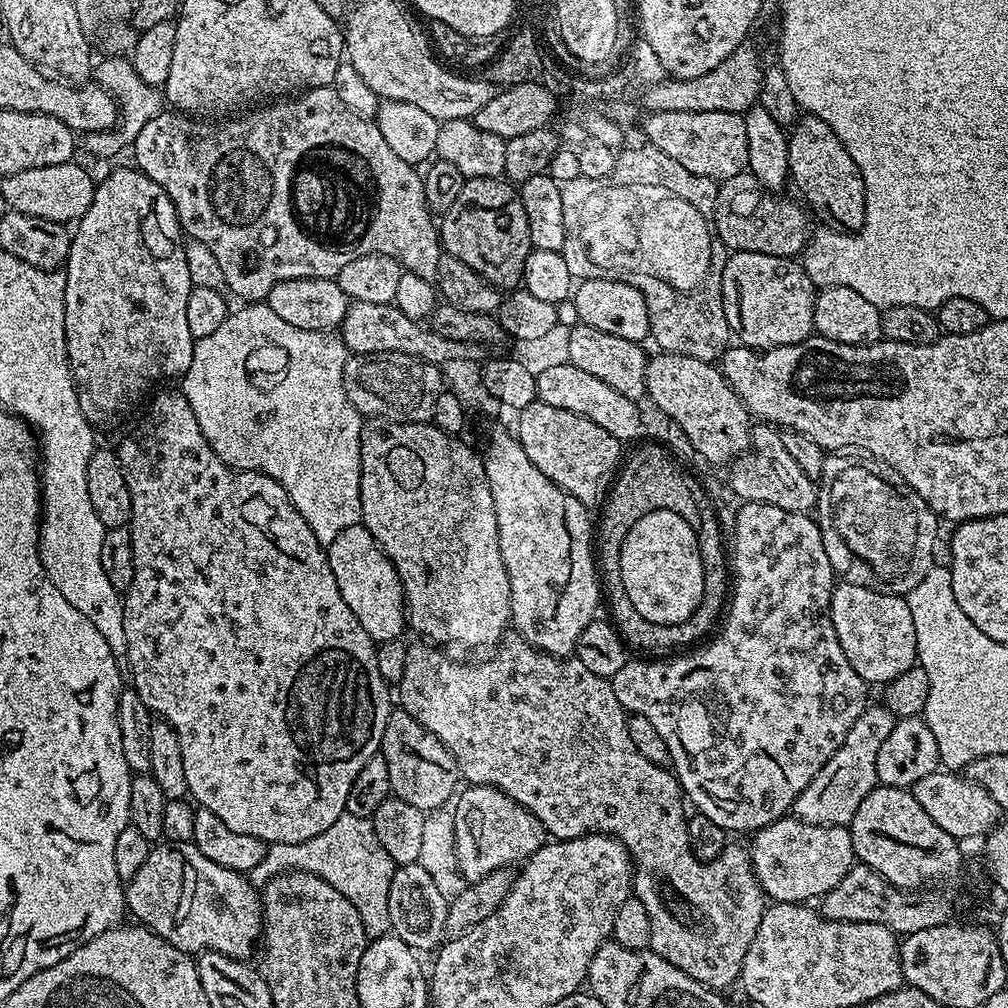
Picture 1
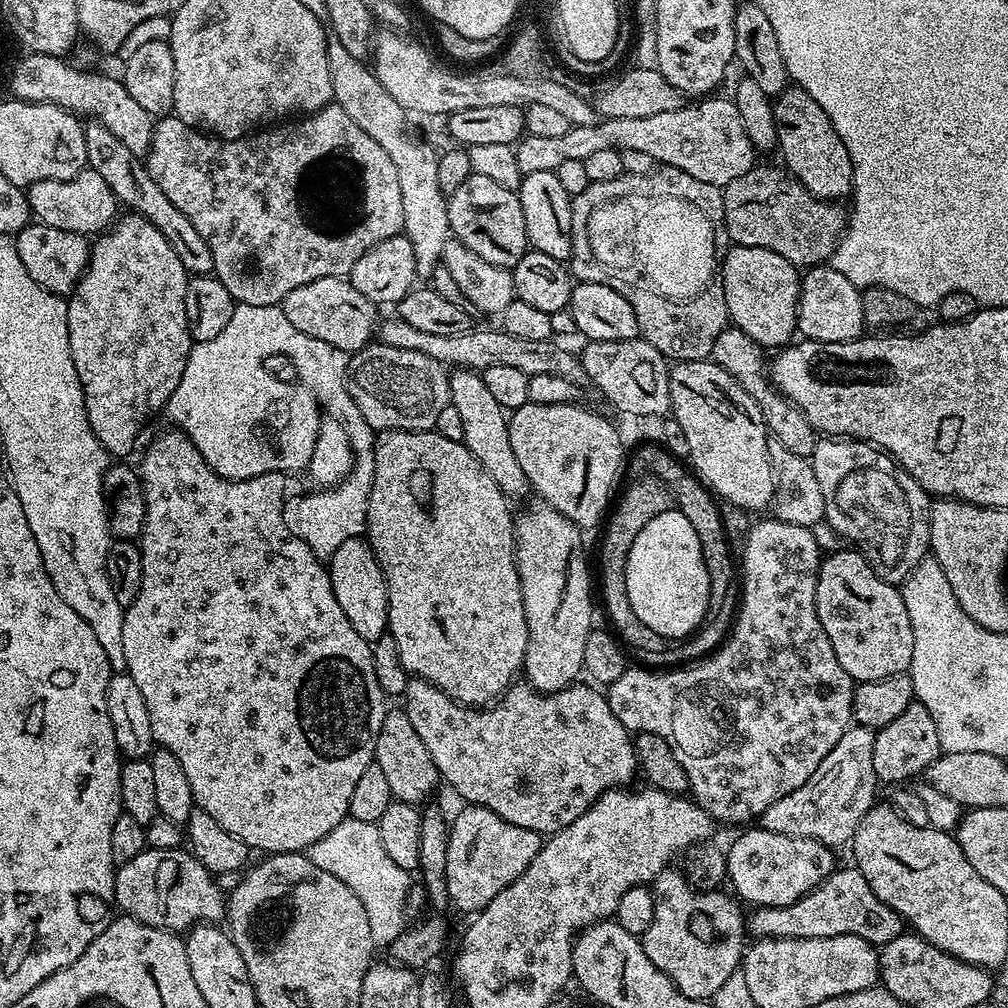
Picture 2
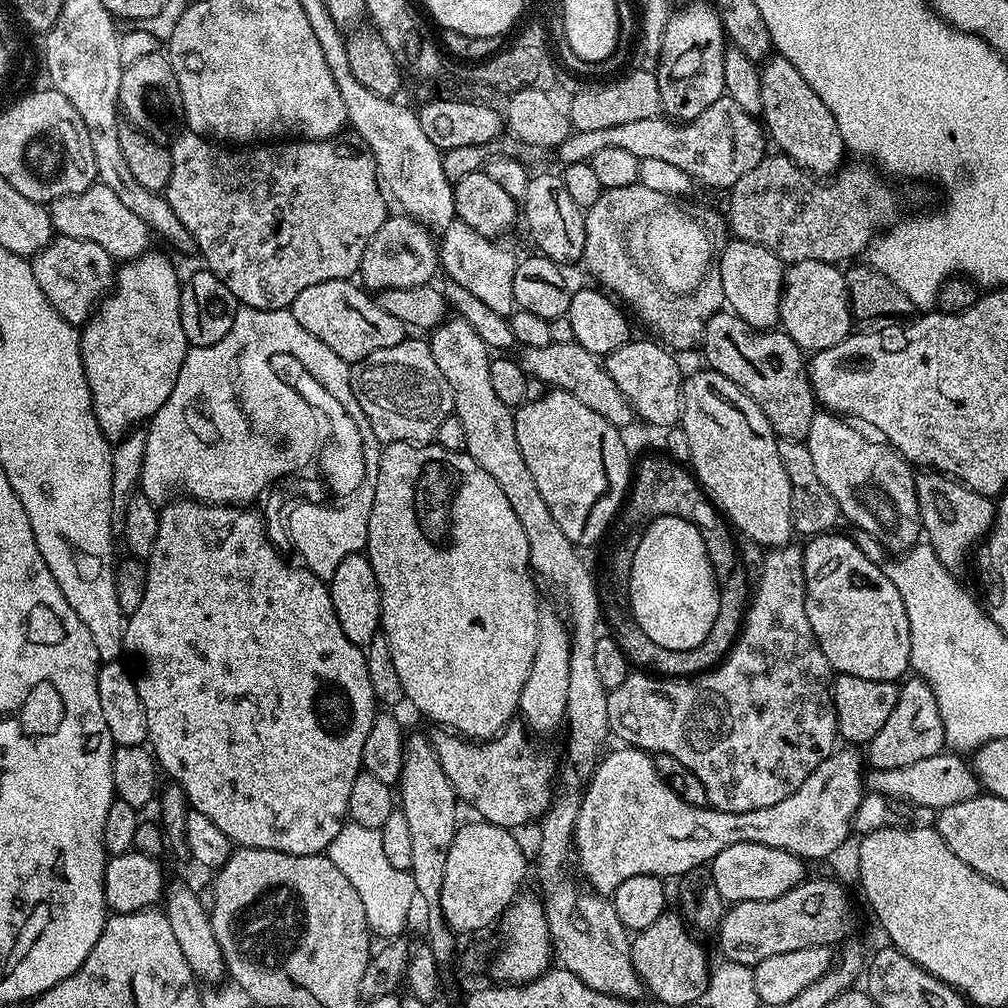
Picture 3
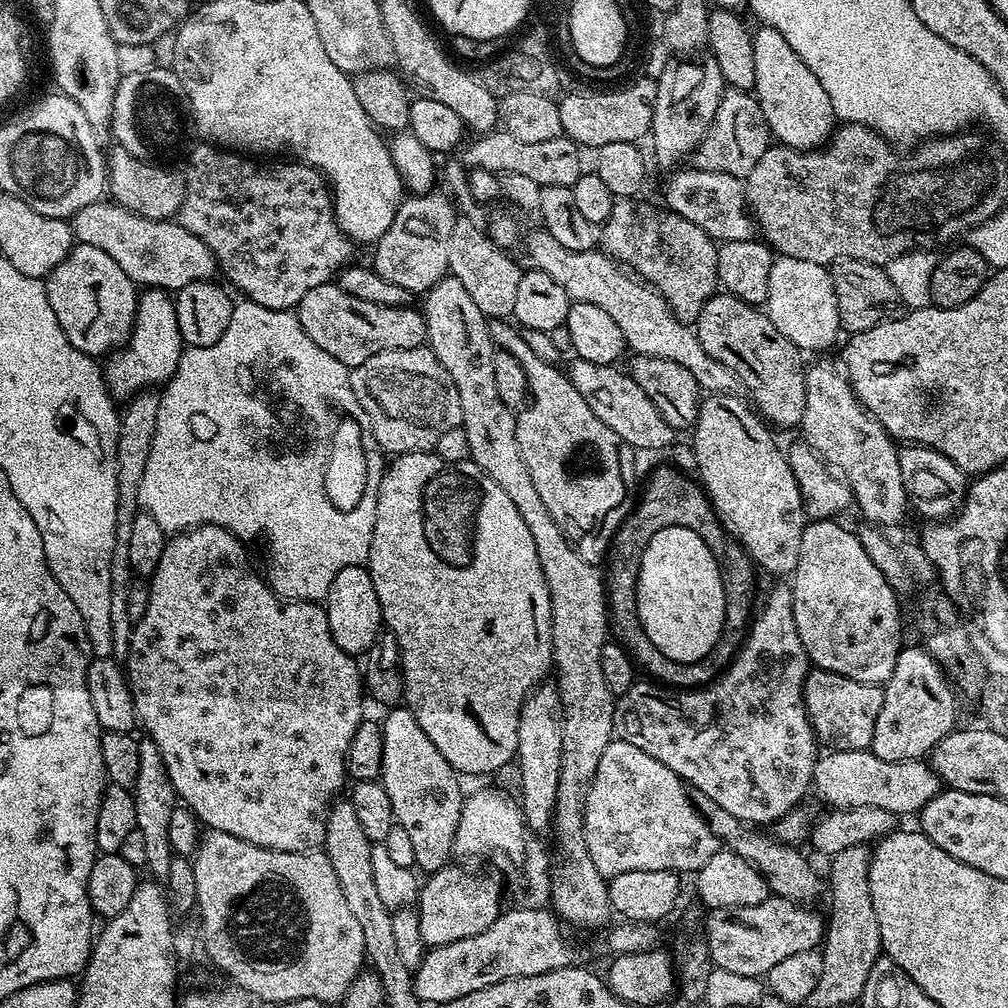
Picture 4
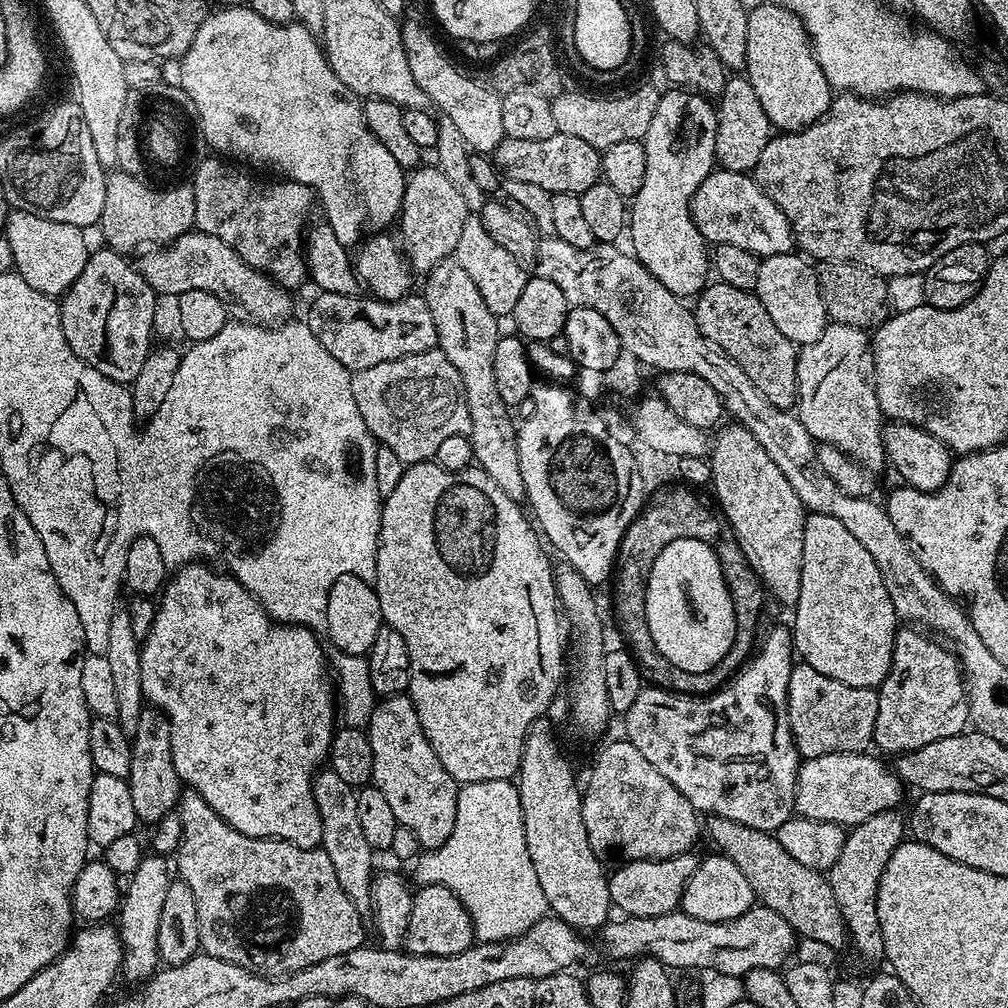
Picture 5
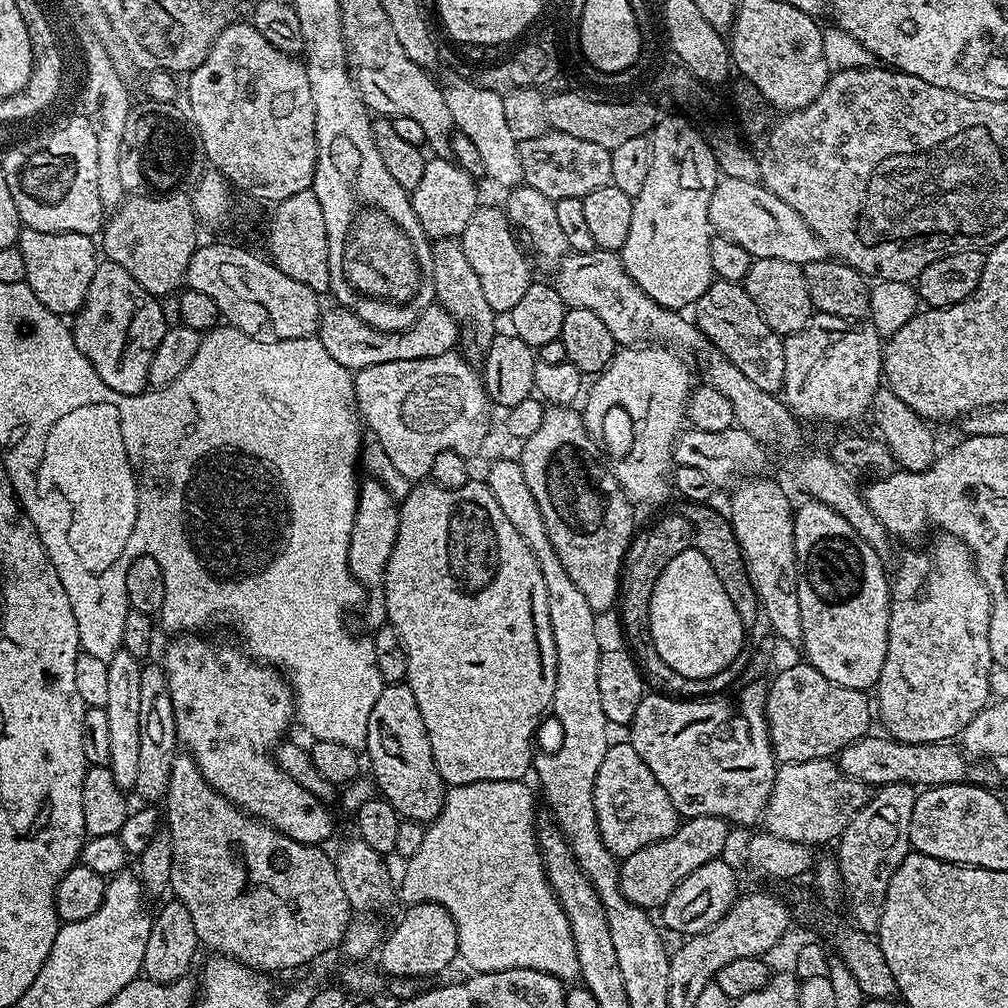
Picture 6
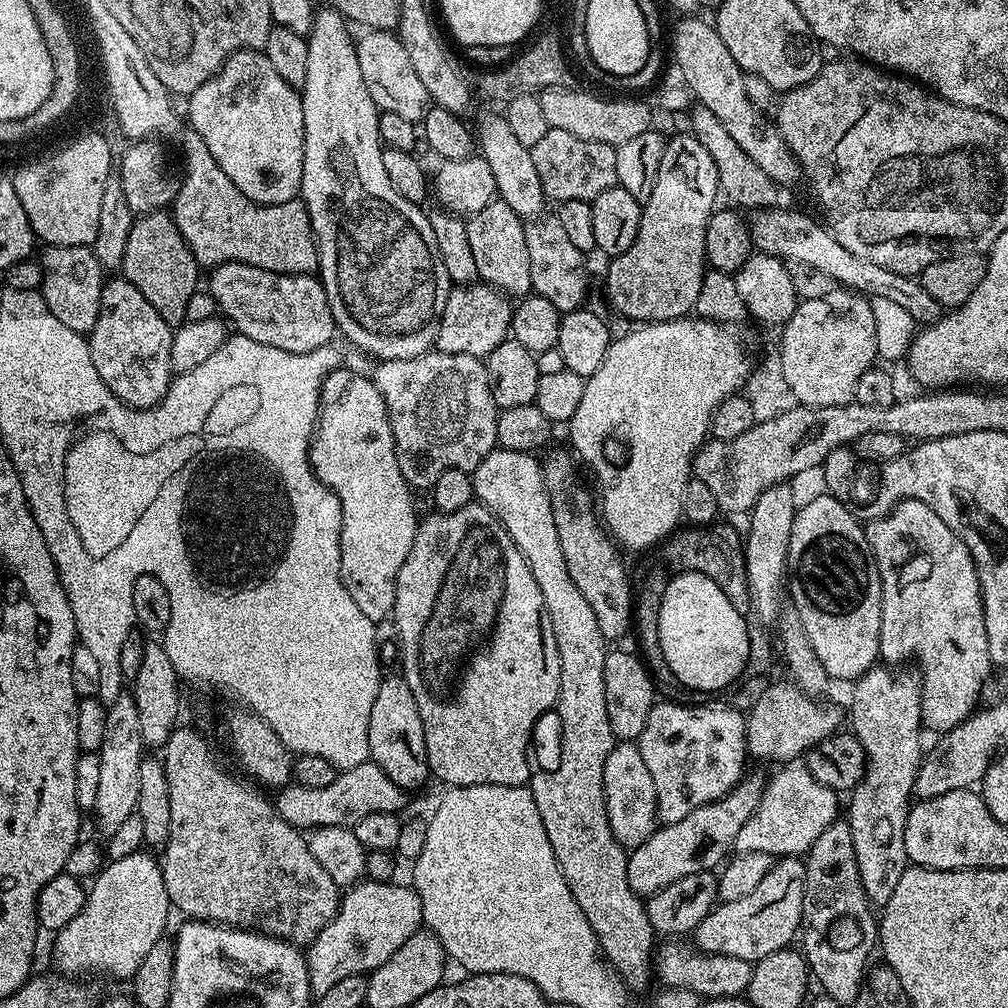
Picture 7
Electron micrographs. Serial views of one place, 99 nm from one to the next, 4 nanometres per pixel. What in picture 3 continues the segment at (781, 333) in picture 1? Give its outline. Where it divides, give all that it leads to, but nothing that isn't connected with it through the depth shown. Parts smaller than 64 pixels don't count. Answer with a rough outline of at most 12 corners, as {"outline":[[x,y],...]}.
{"outline":[[729,239],[725,305],[750,326],[780,322],[785,261]]}

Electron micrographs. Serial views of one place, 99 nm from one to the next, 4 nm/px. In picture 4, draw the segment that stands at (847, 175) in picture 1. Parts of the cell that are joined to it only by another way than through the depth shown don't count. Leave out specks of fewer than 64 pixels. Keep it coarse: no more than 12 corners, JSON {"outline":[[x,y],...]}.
{"outline":[[757,27],[754,95],[768,131],[811,152],[838,121],[778,30]]}

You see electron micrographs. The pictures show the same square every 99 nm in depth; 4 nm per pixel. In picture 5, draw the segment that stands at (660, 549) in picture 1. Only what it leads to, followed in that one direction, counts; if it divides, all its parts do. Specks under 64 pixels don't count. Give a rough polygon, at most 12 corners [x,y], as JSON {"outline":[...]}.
{"outline":[[670,542],[644,589],[675,668],[722,662],[736,619],[713,545]]}

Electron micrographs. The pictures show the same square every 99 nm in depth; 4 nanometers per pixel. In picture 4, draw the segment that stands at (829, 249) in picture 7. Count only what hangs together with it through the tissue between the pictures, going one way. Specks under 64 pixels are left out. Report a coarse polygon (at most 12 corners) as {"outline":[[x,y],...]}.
{"outline":[[681,167],[667,211],[717,242],[751,240],[741,177]]}

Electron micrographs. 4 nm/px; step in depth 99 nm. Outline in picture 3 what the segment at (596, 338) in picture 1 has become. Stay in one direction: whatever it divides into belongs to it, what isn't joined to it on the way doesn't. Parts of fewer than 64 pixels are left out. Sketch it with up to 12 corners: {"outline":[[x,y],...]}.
{"outline":[[629,338],[604,368],[643,423],[680,422],[682,375],[663,343]]}

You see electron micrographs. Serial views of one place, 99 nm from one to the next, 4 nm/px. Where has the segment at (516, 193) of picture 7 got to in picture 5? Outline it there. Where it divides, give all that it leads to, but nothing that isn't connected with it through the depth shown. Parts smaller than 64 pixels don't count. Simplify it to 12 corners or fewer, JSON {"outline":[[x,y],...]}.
{"outline":[[422,25],[400,33],[414,82],[473,153],[505,137],[500,93]]}

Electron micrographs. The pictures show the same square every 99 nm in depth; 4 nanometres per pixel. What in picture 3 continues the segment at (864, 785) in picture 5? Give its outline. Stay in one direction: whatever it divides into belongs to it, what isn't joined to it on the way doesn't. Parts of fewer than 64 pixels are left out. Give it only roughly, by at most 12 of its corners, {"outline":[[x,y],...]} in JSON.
{"outline":[[948,750],[866,784],[931,810],[982,792],[971,763]]}

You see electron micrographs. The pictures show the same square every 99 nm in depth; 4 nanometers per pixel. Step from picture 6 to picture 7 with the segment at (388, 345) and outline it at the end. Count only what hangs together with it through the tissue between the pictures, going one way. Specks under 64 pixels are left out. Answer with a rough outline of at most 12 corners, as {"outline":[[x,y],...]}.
{"outline":[[483,282],[448,293],[435,351],[486,358],[514,304]]}

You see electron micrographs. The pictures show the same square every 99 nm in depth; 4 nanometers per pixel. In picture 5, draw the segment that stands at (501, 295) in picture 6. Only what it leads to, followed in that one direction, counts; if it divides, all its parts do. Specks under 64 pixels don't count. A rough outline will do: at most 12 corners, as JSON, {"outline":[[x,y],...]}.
{"outline":[[479,215],[454,258],[486,310],[511,317],[529,274],[490,238]]}

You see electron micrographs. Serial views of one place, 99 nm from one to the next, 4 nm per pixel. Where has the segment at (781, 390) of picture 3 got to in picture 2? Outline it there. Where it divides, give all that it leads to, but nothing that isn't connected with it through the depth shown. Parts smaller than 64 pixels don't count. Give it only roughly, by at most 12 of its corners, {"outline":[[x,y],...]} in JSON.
{"outline":[[742,329],[718,334],[711,359],[758,402],[774,439],[810,458],[818,433],[776,389],[765,349]]}

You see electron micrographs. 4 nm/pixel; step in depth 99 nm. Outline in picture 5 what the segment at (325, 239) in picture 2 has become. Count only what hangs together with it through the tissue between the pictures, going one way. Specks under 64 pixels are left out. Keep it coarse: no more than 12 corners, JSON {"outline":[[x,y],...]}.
{"outline":[[205,155],[195,227],[281,288],[306,280],[314,193]]}

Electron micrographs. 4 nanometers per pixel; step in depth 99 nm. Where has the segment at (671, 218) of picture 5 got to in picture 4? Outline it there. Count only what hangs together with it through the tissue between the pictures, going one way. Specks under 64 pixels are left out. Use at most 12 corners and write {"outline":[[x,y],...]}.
{"outline":[[710,58],[656,80],[650,140],[660,164],[691,157],[725,90]]}

